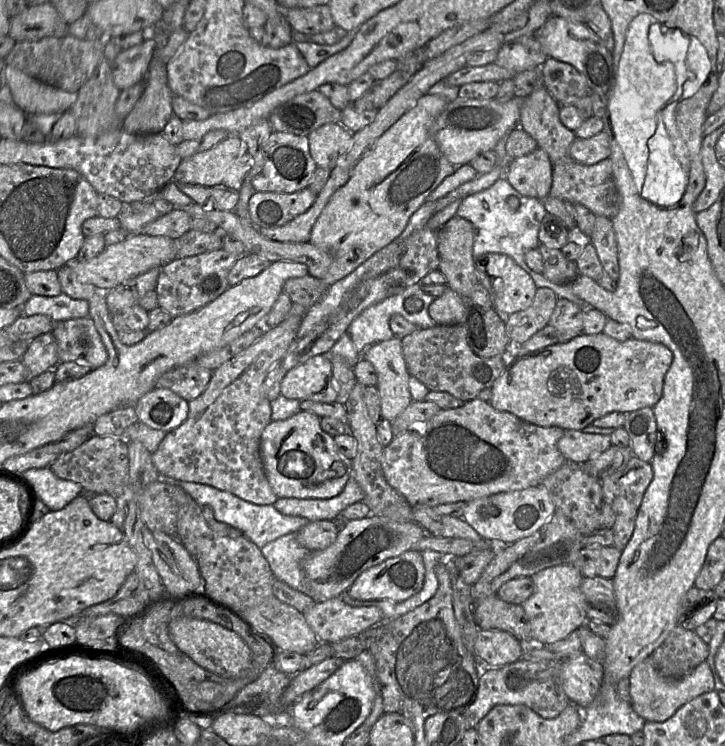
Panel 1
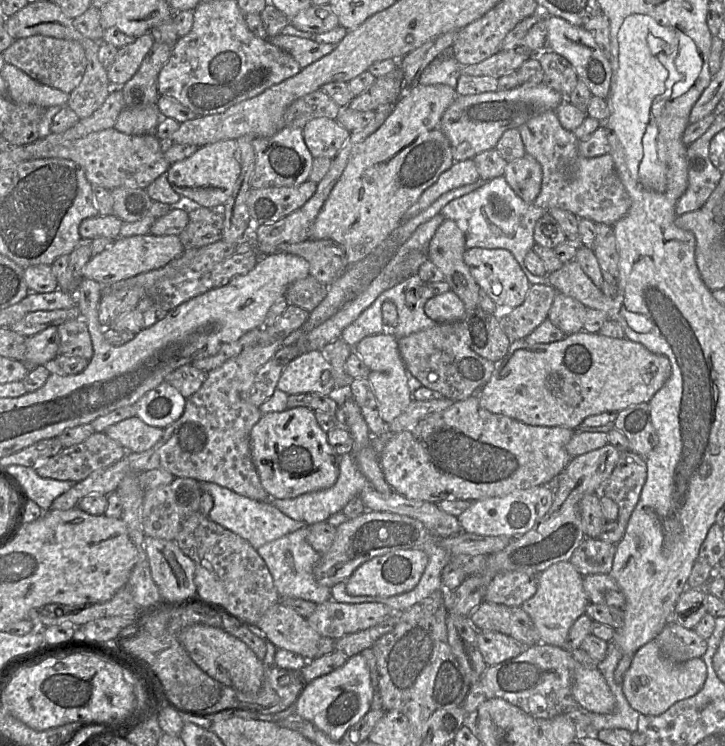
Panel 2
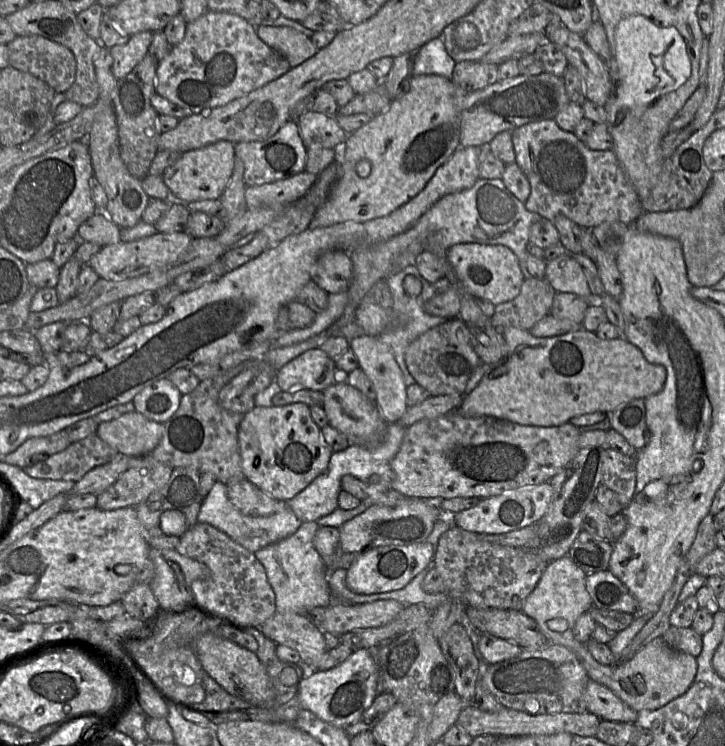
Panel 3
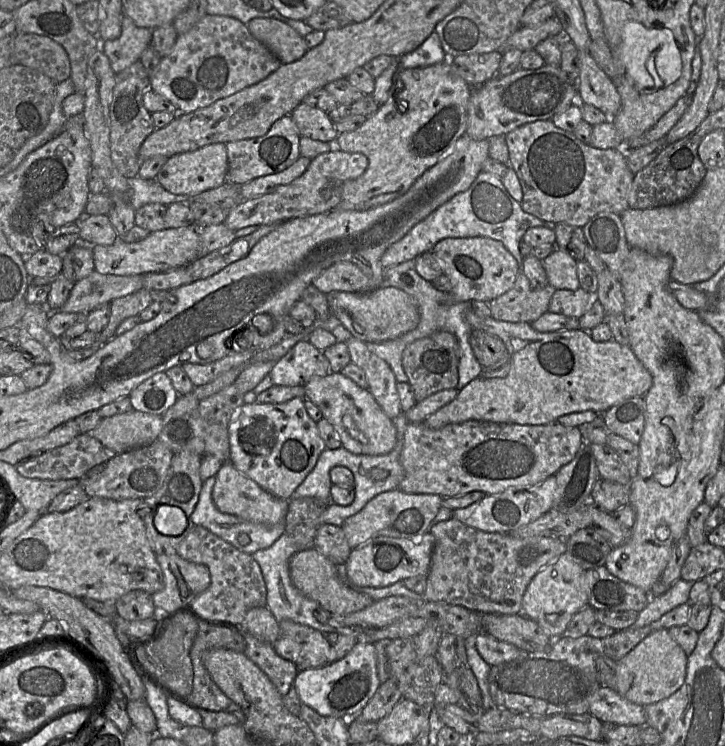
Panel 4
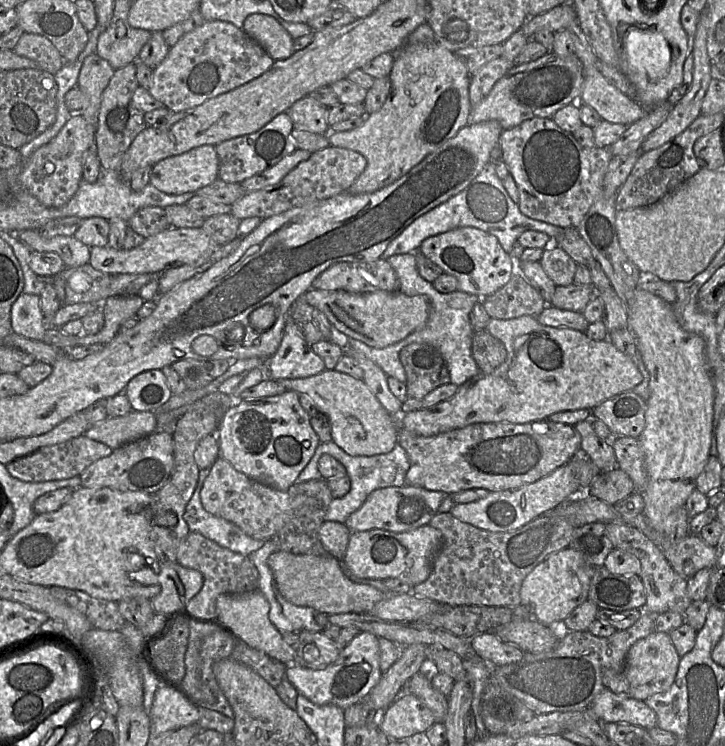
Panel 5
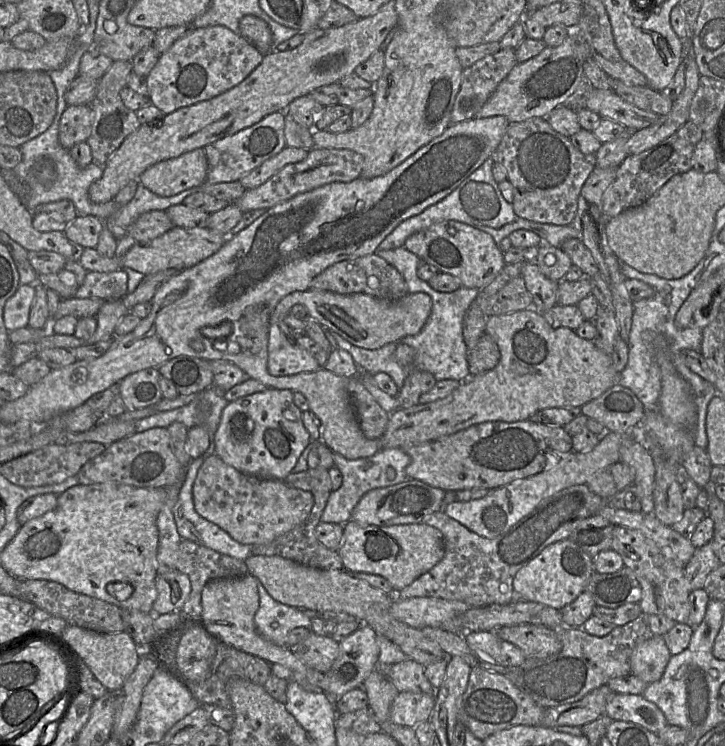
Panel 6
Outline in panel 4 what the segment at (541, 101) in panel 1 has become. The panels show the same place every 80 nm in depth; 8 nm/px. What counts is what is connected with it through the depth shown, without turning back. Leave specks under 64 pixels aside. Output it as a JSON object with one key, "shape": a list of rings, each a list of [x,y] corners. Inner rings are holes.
{"shape":[[[552,120],[524,124],[505,135],[509,150],[509,167],[516,172],[523,191],[522,209],[546,222],[583,227],[602,212],[621,215],[630,209],[628,194],[635,174],[629,169],[622,149],[599,149],[585,144],[573,134],[555,126]]]}

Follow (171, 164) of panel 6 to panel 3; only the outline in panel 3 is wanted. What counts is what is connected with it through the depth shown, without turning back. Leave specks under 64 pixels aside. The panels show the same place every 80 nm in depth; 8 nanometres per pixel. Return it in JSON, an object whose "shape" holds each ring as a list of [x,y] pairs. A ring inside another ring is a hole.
{"shape":[[[222,140],[182,153],[161,176],[175,201],[188,205],[195,201],[220,199],[232,176],[235,158],[234,143]]]}

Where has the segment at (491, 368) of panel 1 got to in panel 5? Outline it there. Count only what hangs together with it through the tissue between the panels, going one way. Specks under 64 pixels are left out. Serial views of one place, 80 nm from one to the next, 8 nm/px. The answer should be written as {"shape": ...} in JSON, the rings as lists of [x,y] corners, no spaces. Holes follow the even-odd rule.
{"shape":[[[411,343],[401,349],[399,359],[406,373],[407,397],[401,405],[401,411],[404,413],[422,408],[422,400],[428,393],[450,383],[446,362],[440,352],[431,345]]]}

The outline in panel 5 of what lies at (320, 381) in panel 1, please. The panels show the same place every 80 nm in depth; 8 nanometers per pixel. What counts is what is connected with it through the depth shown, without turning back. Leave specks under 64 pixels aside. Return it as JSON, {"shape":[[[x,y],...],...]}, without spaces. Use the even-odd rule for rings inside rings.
{"shape":[[[289,311],[280,345],[266,366],[271,379],[306,378],[326,369],[323,359],[301,336],[294,322]]]}

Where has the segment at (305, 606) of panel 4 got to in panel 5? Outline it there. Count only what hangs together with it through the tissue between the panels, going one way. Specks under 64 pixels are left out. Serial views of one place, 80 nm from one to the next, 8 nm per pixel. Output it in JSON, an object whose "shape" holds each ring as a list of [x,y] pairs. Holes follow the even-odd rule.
{"shape":[[[267,540],[260,549],[249,555],[259,572],[258,589],[270,605],[270,621],[282,635],[302,630],[323,632],[326,626],[322,627],[317,624],[315,620],[317,612],[314,609],[296,606],[286,601],[277,592],[271,569],[268,566],[269,556],[277,551],[277,544],[272,540]]]}

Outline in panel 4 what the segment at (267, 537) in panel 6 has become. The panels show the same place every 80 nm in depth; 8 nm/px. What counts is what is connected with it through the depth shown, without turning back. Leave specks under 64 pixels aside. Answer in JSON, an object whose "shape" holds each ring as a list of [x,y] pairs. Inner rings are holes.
{"shape":[[[223,462],[215,475],[212,500],[222,513],[263,525],[283,522],[288,512],[288,500],[280,499],[269,493],[255,481],[239,472],[231,462]]]}

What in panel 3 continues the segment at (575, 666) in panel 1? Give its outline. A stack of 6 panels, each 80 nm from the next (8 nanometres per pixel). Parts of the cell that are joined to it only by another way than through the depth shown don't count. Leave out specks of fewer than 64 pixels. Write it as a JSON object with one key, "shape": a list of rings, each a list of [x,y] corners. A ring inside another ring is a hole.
{"shape":[[[589,680],[584,693],[587,711],[601,720],[636,723],[638,712],[624,703],[606,686]]]}

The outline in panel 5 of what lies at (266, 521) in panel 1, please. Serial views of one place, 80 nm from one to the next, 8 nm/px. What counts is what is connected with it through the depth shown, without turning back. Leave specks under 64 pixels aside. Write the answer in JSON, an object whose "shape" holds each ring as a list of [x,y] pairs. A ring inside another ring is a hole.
{"shape":[[[209,469],[199,471],[195,492],[187,503],[183,518],[190,532],[197,532],[233,552],[249,556],[260,549],[265,541],[246,535],[237,525],[207,512],[201,503],[200,491]]]}

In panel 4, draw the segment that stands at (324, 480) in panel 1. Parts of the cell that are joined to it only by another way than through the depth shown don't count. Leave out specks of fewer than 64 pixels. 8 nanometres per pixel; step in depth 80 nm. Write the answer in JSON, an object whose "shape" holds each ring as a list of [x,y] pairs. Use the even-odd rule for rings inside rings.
{"shape":[[[295,397],[283,403],[245,402],[232,414],[227,425],[230,443],[229,461],[263,489],[280,499],[289,500],[317,463],[326,445],[304,406],[304,399]]]}

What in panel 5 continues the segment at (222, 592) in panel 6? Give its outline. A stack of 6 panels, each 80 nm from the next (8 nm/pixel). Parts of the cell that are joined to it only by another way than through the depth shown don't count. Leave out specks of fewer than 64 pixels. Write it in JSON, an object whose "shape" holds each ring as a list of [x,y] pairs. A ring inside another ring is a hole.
{"shape":[[[259,589],[244,594],[223,594],[216,600],[216,618],[229,627],[236,639],[287,666],[293,665],[295,664],[295,655],[284,649],[282,634],[270,621],[269,610],[270,605]]]}

